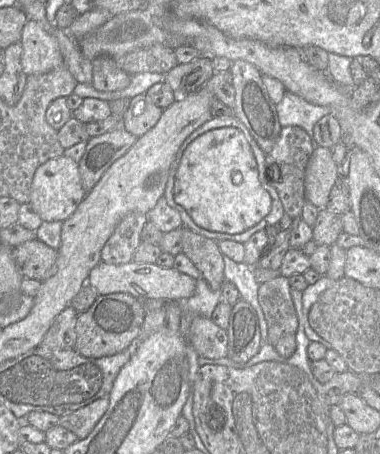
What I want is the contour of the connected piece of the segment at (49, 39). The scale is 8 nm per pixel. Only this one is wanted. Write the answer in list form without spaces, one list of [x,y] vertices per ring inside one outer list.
[[[28,19],[23,27],[21,65],[24,73],[48,73],[64,65],[57,40],[37,21]]]

